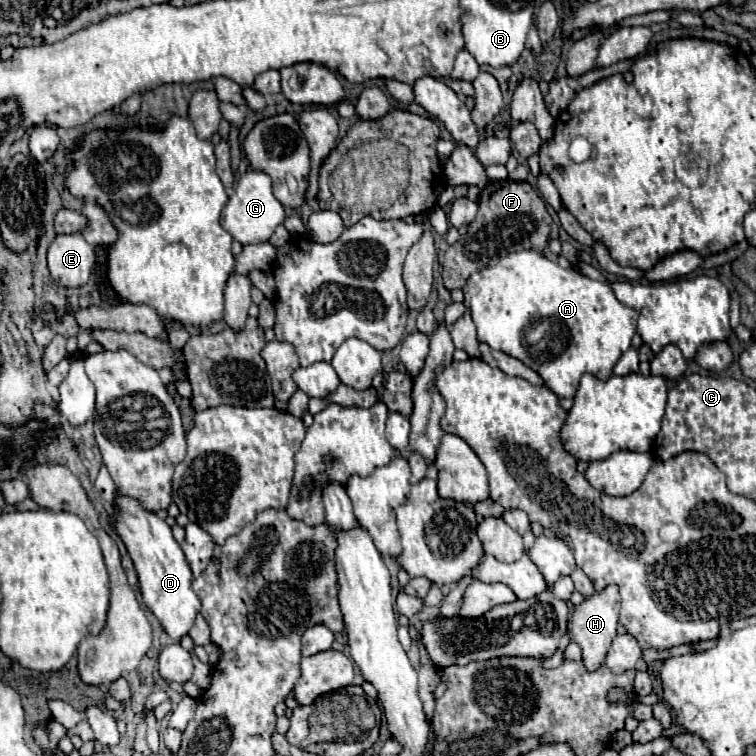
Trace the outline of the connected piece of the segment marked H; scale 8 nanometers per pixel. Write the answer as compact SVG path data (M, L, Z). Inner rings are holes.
M606 585L602 593L594 593L586 597L572 613L572 639L582 647L584 655L584 665L588 671L594 671L604 663L604 657L610 649L612 639L616 637L616 627L618 627L618 613L620 613L620 601L618 601L618 587L616 585Z

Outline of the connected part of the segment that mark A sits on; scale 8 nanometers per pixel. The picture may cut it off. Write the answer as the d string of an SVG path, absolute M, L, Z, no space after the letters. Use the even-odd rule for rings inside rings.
M534 249L510 253L494 267L472 273L462 291L464 307L470 311L478 329L478 341L486 341L492 349L520 359L524 365L534 369L544 379L546 387L558 397L574 397L584 373L608 379L612 375L612 367L622 355L622 349L626 351L630 347L636 333L638 313L622 305L608 283L594 281L574 269L562 269L558 263Z

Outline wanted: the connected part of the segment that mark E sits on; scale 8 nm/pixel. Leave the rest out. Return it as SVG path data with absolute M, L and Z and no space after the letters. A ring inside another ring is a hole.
M82 233L56 235L56 239L48 247L50 275L62 287L84 285L90 279L94 263L94 249L84 241Z

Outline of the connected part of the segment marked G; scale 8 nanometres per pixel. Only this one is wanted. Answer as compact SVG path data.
M248 169L236 183L232 197L222 209L222 227L242 245L268 241L274 229L284 221L284 207L272 193L272 179L256 169Z

